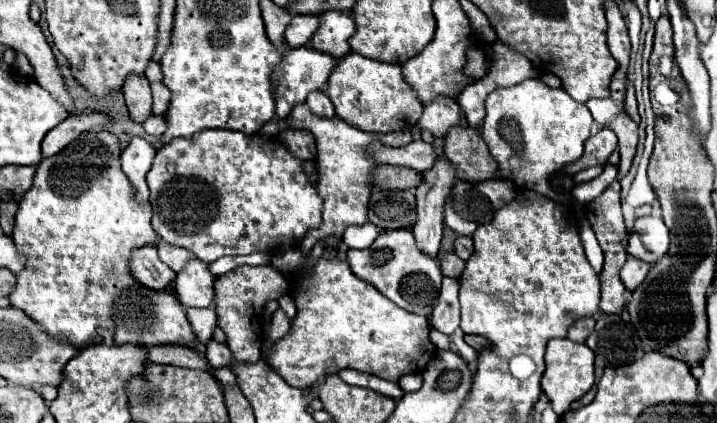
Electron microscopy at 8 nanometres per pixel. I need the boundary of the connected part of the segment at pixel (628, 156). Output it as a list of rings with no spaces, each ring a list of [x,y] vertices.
[[[619,113],[617,119],[609,125],[609,129],[613,129],[619,137],[619,155],[621,155],[621,161],[619,161],[619,179],[629,173],[629,167],[631,167],[631,161],[635,157],[635,149],[637,149],[637,123],[627,115],[627,113]]]

